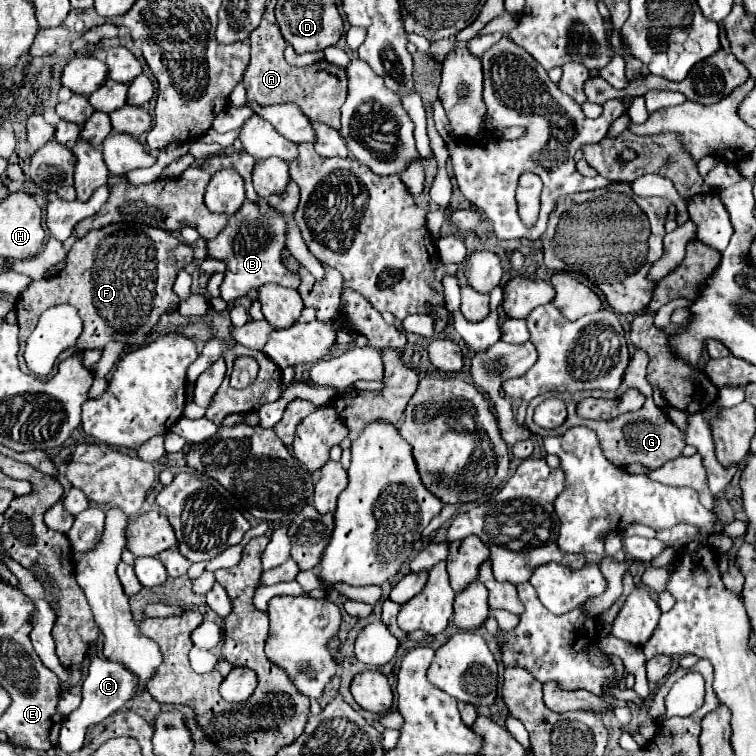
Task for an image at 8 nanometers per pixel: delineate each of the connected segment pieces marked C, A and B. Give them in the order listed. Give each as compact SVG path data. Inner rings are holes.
M92 658L90 668L88 668L88 676L82 682L82 704L64 720L60 740L58 740L58 748L62 748L68 754L80 750L84 744L86 728L96 724L96 722L102 722L106 716L120 710L128 700L132 700L136 696L138 690L140 690L138 676L134 672L130 672L128 668L124 668L120 662L108 662L108 660Z
M264 20L252 34L250 34L250 64L244 72L244 88L246 98L258 104L284 104L296 102L312 122L322 122L332 128L340 128L340 106L346 98L346 70L334 66L326 60L310 64L306 68L292 68L284 60L286 42L276 24Z
M246 200L242 210L228 218L228 226L222 230L222 234L208 242L210 256L224 260L228 266L220 298L224 302L234 302L246 296L250 290L258 290L260 286L270 282L288 288L298 288L300 276L290 272L282 264L284 242L286 242L286 218L282 214L276 214L276 210L272 210L264 200L260 200L260 206L252 206L252 202Z

